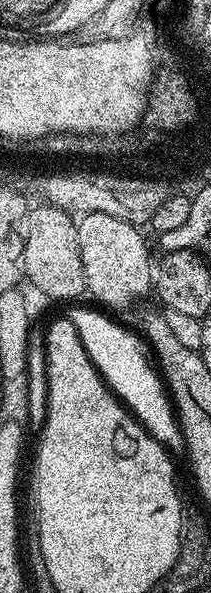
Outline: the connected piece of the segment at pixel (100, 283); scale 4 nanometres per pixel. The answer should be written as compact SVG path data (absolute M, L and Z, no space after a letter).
M86 214L76 221L78 255L82 261L85 290L101 306L124 309L139 293L154 285L154 261L148 258L148 245L141 230L130 222L123 222L113 215Z

